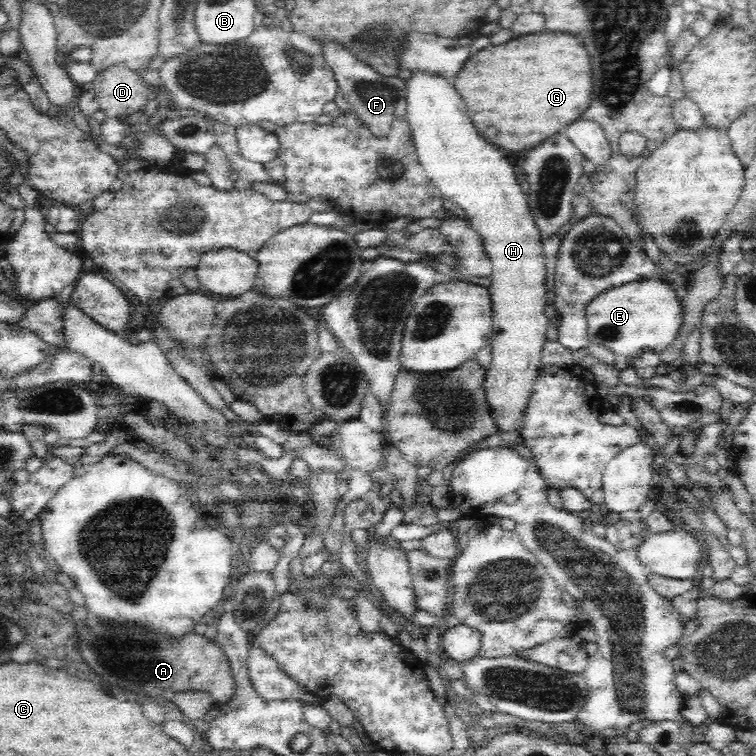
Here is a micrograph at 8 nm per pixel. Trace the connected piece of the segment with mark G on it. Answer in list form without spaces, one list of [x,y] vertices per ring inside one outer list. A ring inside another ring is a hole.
[[[543,32],[479,50],[455,83],[480,134],[510,152],[528,150],[563,132],[585,114],[595,96],[592,60],[584,44],[572,34]]]

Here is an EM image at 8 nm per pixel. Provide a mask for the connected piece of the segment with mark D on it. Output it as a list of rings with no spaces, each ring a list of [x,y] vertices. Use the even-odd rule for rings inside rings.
[[[122,65],[108,68],[99,74],[93,83],[93,93],[99,110],[106,115],[106,119],[118,119],[138,112],[149,98],[151,88],[146,84],[138,71],[128,70]]]

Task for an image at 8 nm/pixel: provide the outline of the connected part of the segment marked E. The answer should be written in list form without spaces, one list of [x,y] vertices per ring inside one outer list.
[[[641,279],[640,281],[628,282],[618,288],[606,290],[598,294],[585,308],[587,316],[590,343],[602,344],[608,347],[615,355],[639,357],[645,352],[662,353],[675,341],[679,340],[684,324],[684,307],[682,298],[664,280]]]

